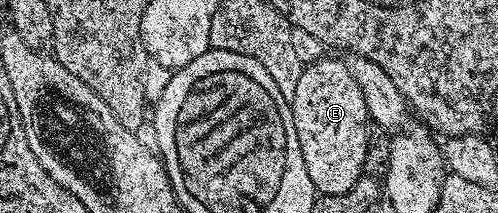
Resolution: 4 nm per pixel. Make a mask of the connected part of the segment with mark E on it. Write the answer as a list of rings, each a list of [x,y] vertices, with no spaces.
[[[323,58],[303,67],[300,82],[296,82],[296,94],[292,94],[290,113],[296,126],[296,138],[300,142],[300,154],[304,154],[304,166],[308,166],[308,178],[319,196],[345,194],[352,190],[363,176],[364,154],[368,154],[368,142],[372,135],[372,125],[368,106],[364,104],[364,93],[352,78],[350,65],[345,59],[329,60]]]

